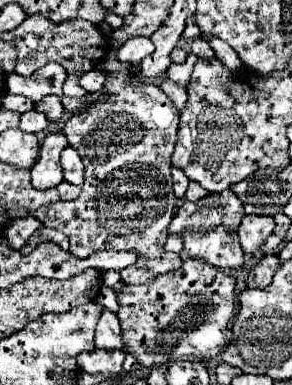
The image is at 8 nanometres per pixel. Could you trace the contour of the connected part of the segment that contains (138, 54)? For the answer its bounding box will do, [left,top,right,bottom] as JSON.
[116,37,154,67]

